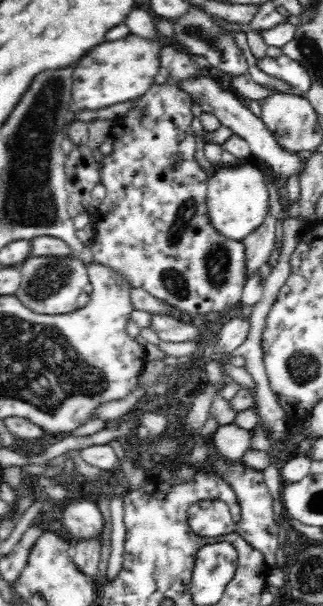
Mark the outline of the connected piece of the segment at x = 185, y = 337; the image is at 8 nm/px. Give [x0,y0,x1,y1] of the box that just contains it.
[150,314,199,343]

